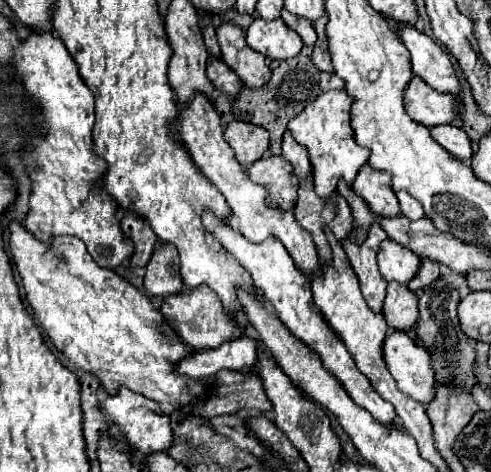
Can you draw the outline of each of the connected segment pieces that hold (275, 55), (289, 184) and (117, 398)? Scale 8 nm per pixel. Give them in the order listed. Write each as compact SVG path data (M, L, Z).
M255 18L247 30L247 44L273 60L289 60L301 52L303 40L297 32L291 32L281 18L263 20Z
M281 156L259 158L245 172L249 180L265 186L269 208L279 208L287 212L295 206L297 180L291 180L291 168L287 168L287 162Z
M119 388L119 392L111 398L101 402L99 412L103 412L109 418L109 424L113 430L121 432L131 448L135 448L141 454L153 454L153 452L165 452L171 446L171 428L169 428L169 416L165 416L157 402L147 400L143 394L131 392L129 388Z

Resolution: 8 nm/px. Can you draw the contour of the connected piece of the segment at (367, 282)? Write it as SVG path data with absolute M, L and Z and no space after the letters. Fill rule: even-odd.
M373 222L367 228L367 236L361 244L357 242L357 238L353 234L349 234L341 242L343 250L349 258L349 264L359 278L361 292L373 312L381 312L381 304L385 298L385 286L387 286L387 280L381 276L381 272L377 268L377 250L383 240L387 240L383 226L379 222Z

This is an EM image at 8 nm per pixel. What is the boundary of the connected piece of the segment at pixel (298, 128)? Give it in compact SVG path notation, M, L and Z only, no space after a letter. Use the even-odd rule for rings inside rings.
M331 90L321 94L289 122L289 132L295 142L309 152L309 162L313 166L313 188L323 200L337 194L337 184L341 180L351 186L359 170L367 164L367 148L359 148L351 132L351 96L347 96L347 92Z

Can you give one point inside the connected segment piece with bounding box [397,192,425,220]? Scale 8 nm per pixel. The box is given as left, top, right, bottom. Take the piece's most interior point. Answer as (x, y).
(410, 208)

